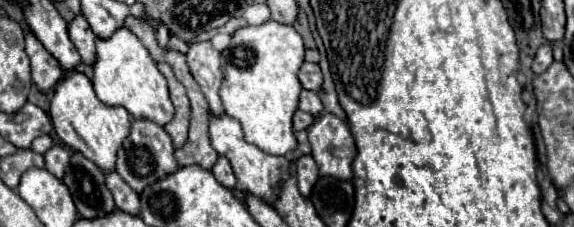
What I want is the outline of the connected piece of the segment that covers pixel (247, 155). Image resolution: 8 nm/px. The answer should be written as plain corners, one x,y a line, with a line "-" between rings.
210,114
210,144
212,148
226,156
234,168
234,174
238,178
238,182
242,184
242,190
244,192
250,192
250,194
256,194
260,196
264,202
272,204
274,198
276,198
276,190
280,188
282,180
288,178
288,158
284,156
272,156
272,154
266,154
264,150
260,150
258,146
250,144
244,140
244,132
240,128
240,122
236,122
234,118
228,118
228,114

